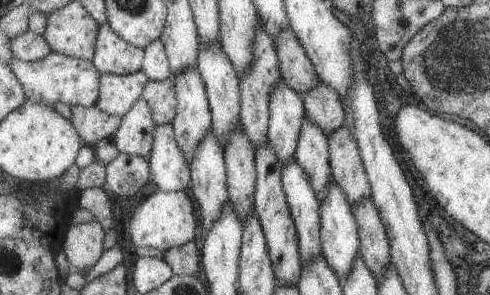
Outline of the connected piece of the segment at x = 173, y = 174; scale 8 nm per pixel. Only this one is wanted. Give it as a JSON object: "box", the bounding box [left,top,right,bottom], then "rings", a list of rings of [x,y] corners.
{"box":[148,123,193,191],"rings":[[[171,123],[159,125],[148,160],[159,191],[184,191],[190,182],[193,183],[191,164],[177,142],[175,127]]]}

